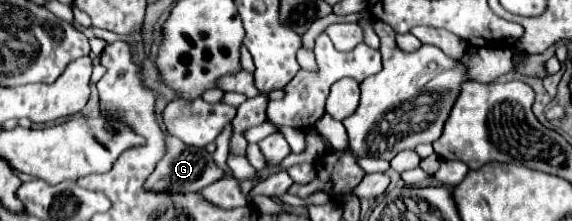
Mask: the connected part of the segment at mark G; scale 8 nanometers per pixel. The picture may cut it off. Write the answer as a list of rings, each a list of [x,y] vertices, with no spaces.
[[[168,136],[166,138],[166,154],[162,156],[162,160],[156,164],[154,172],[144,182],[144,190],[170,192],[170,194],[190,194],[190,192],[200,192],[200,188],[220,180],[222,176],[224,176],[222,170],[214,166],[212,156],[204,148],[194,148],[174,136]]]

